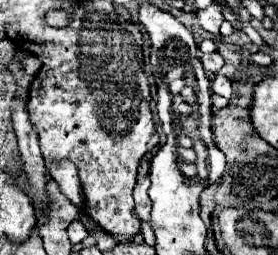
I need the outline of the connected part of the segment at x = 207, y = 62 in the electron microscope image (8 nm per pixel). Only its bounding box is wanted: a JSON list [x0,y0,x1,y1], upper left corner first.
[201,51,223,73]

